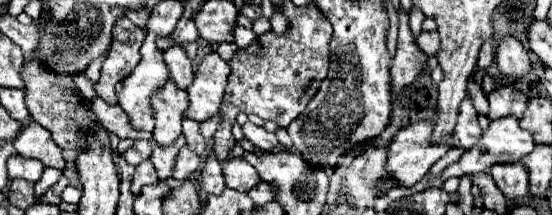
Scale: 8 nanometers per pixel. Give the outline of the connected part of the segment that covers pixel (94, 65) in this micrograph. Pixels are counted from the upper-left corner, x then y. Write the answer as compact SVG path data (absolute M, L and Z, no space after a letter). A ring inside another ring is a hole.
M108 52L104 53L103 55L99 56L89 66L86 70L85 75L93 82L96 83L100 78L100 69L102 66L103 61L106 59Z

